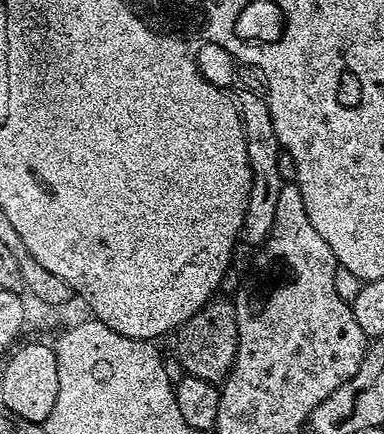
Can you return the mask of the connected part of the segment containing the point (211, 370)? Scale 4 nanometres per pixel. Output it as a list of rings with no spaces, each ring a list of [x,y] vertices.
[[[215,297],[184,323],[177,334],[174,356],[182,364],[185,373],[198,376],[207,382],[221,383],[232,370],[237,354],[237,318],[233,301]]]

